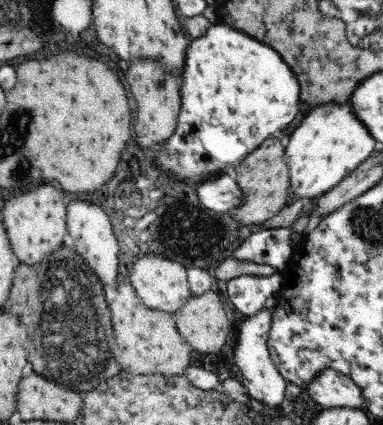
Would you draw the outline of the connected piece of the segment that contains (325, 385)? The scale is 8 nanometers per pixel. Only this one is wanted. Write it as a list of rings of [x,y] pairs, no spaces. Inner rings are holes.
[[[331,368],[317,372],[306,385],[309,397],[322,407],[365,408],[361,390],[343,373]]]

